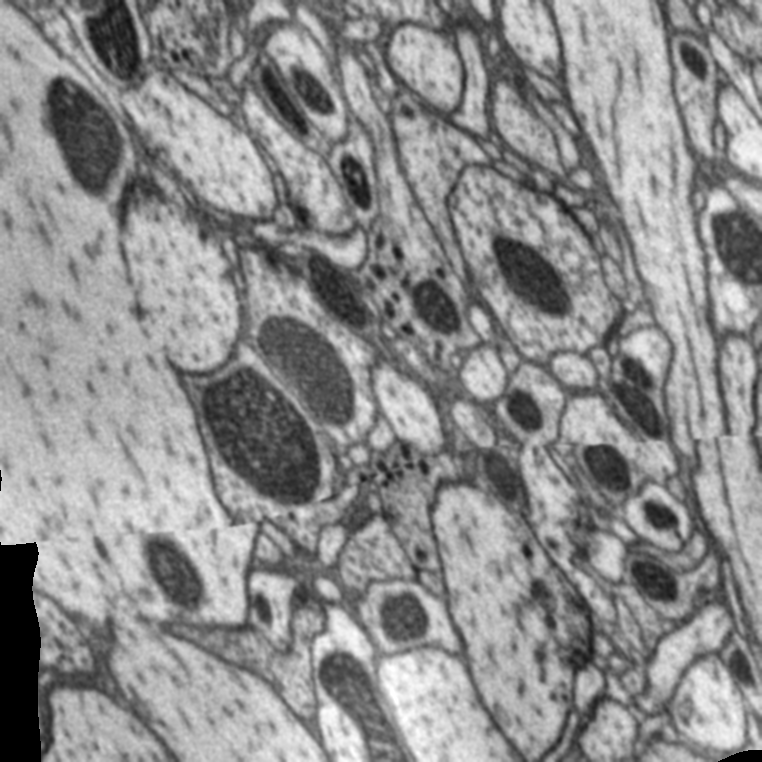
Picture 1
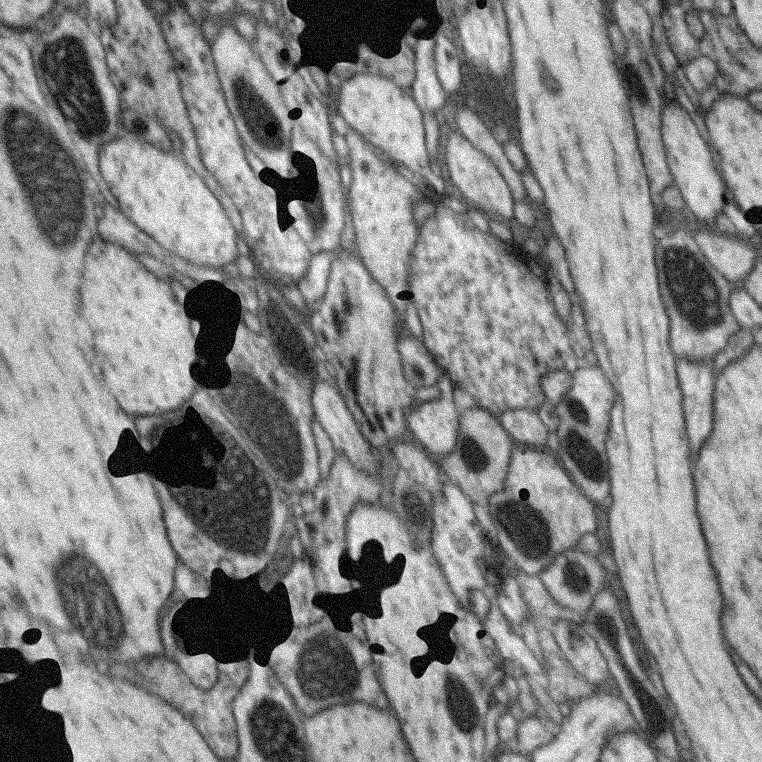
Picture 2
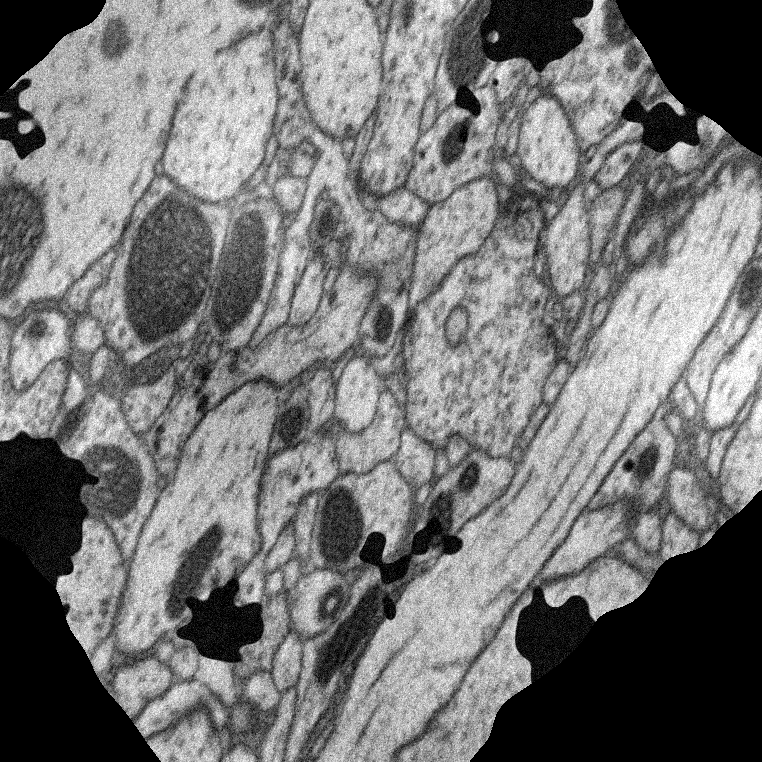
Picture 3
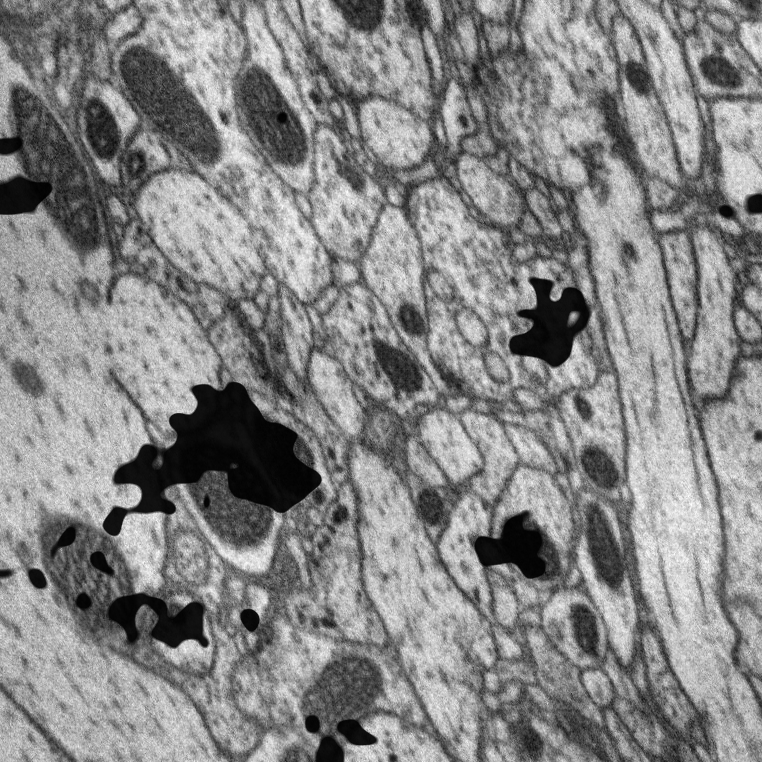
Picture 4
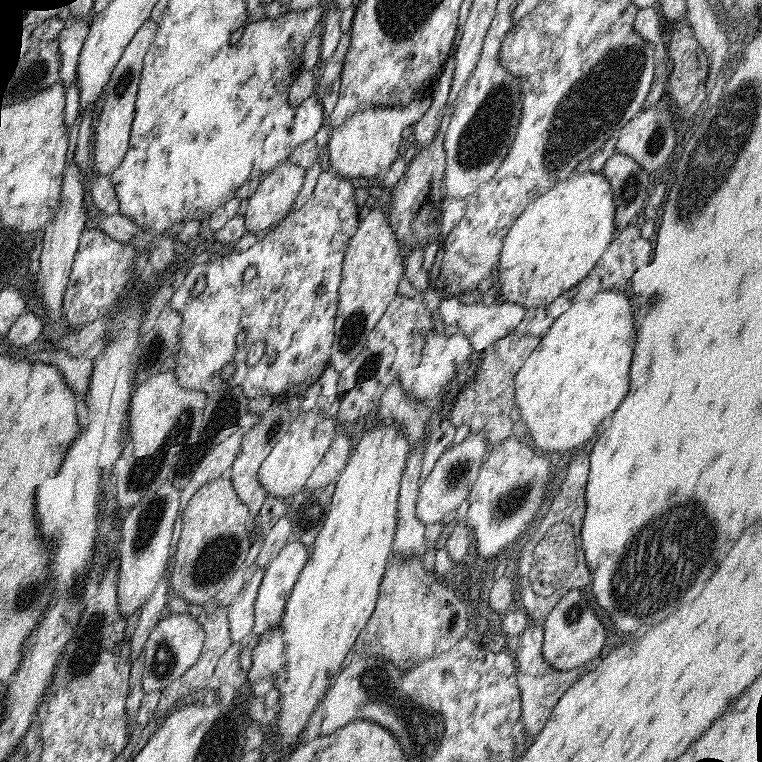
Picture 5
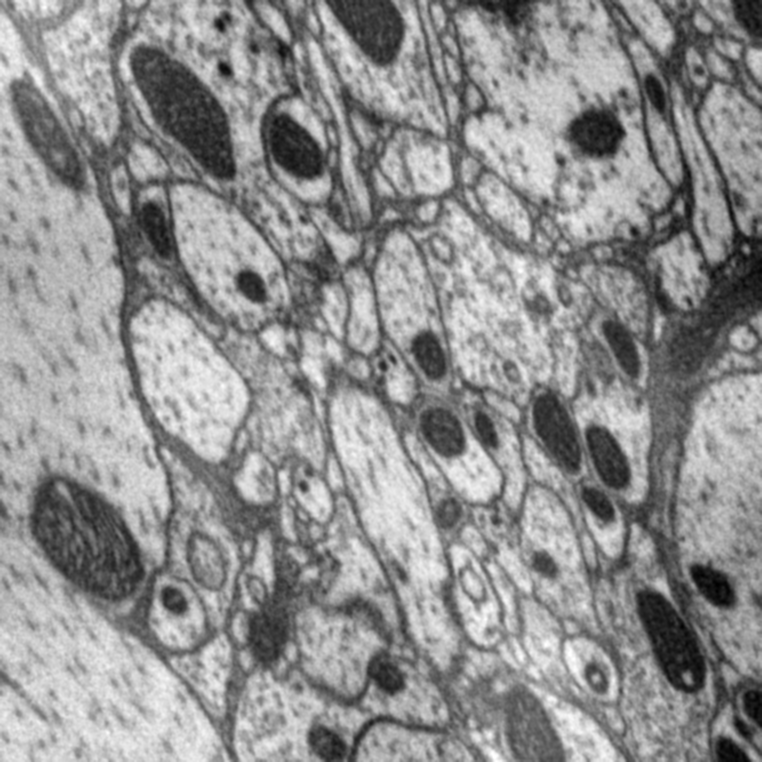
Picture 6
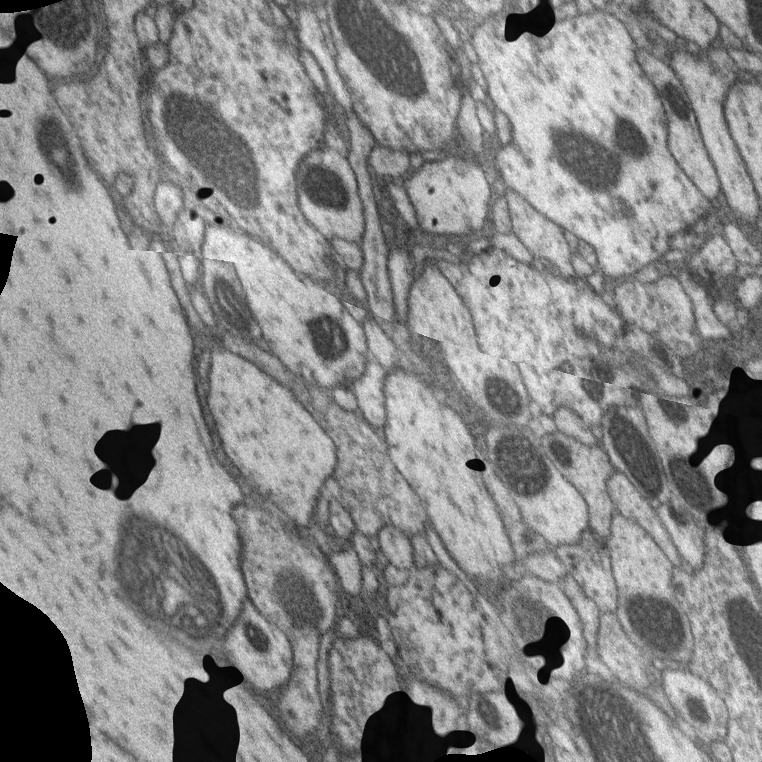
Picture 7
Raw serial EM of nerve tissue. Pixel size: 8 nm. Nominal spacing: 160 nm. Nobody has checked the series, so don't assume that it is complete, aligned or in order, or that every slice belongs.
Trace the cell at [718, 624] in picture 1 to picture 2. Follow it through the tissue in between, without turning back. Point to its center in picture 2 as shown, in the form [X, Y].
[576, 750]

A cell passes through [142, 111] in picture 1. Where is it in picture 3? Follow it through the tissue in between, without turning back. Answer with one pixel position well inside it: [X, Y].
[341, 48]

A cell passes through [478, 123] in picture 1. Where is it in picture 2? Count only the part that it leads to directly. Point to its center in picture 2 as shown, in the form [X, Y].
[427, 90]

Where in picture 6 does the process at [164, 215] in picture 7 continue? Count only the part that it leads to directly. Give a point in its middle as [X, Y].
[123, 195]

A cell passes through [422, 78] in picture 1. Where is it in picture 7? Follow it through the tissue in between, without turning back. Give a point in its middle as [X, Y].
[452, 199]

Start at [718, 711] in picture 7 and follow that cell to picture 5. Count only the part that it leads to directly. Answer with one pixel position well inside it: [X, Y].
[176, 643]

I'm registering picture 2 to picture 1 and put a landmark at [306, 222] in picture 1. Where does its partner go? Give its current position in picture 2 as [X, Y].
[254, 261]

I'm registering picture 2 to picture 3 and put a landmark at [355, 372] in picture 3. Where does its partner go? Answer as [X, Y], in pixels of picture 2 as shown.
[425, 422]

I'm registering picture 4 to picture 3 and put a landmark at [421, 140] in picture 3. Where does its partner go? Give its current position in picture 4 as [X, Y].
[300, 215]

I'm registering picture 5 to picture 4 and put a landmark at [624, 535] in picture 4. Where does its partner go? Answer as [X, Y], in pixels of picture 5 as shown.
[127, 539]

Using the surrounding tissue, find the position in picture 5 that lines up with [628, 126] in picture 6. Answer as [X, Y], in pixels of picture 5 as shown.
[143, 122]

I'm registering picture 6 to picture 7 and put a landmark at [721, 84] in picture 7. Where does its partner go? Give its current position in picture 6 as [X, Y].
[703, 79]

